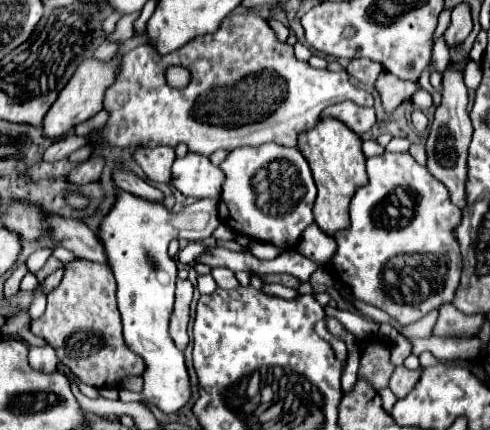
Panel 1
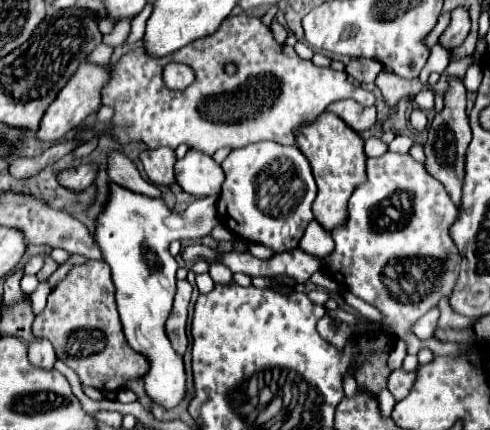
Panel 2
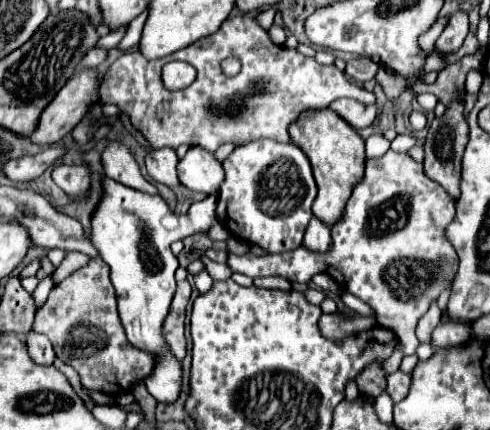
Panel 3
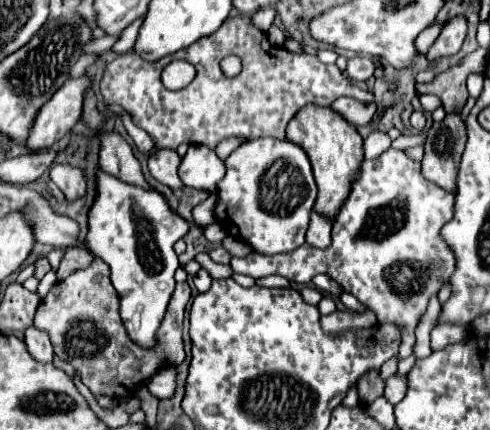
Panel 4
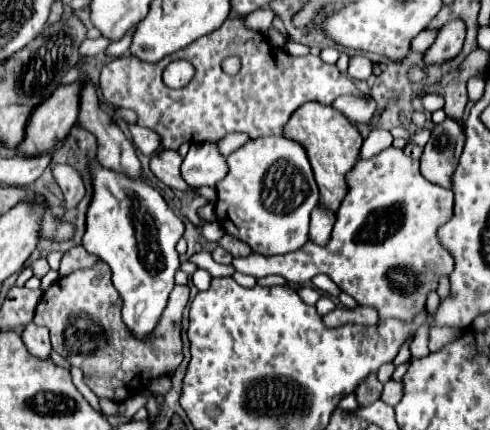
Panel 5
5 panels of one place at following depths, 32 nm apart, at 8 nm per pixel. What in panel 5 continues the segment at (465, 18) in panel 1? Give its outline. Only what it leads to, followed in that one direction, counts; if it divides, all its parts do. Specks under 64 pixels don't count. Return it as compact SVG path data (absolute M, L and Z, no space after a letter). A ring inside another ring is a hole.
M452 20L444 24L438 30L434 44L424 52L424 64L434 66L456 58L462 52L464 36L466 36L466 26L460 20Z

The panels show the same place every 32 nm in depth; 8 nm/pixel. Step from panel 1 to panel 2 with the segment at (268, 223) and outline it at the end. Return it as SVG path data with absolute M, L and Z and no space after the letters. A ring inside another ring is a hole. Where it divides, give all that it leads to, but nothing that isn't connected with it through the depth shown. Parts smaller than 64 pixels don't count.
M272 140L248 144L232 150L222 162L222 170L226 180L216 204L220 224L234 236L262 244L274 252L298 248L306 226L314 218L312 202L316 198L312 168L300 148Z

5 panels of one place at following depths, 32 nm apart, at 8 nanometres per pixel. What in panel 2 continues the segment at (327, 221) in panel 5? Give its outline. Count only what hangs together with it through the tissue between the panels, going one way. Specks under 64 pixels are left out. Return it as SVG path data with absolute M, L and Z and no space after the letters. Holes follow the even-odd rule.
M312 220L302 236L302 242L300 242L300 248L306 250L308 254L314 254L318 258L324 258L328 256L332 250L334 250L334 240L330 236L328 230L324 230L324 226L316 220Z

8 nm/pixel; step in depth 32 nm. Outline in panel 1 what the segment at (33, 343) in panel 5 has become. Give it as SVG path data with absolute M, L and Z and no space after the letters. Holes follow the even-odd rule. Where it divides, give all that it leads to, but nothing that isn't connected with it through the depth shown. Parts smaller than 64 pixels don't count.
M50 344L30 346L28 360L30 360L32 368L42 370L42 372L54 372L54 370L56 370L56 364L58 364L58 358L56 358L54 348L52 348Z

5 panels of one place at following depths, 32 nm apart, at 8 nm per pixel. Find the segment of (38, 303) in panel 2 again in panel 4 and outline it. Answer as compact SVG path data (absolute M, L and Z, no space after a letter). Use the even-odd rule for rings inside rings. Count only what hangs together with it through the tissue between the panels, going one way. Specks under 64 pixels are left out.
M54 270L49 271L39 282L37 292L42 300L49 292L50 288L57 282L56 272Z

